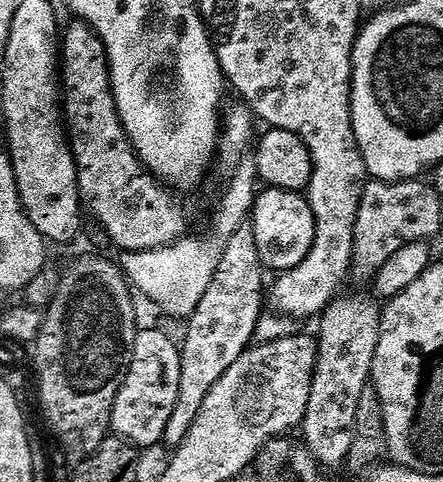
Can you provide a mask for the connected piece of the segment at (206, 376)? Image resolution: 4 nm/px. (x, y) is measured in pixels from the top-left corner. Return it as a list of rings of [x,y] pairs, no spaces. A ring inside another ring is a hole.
[[[248,222],[231,237],[209,288],[187,320],[185,340],[181,342],[179,397],[162,438],[166,447],[181,446],[211,388],[252,345],[263,308],[263,276],[265,269],[258,256],[253,225]]]

